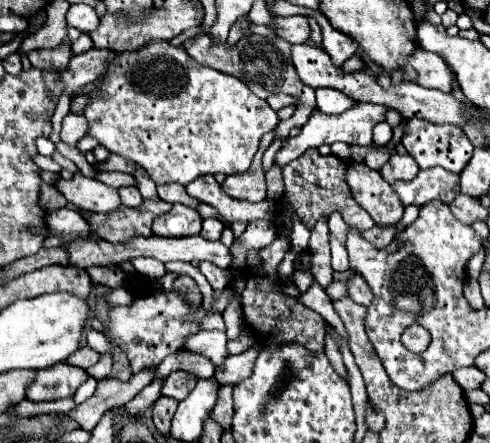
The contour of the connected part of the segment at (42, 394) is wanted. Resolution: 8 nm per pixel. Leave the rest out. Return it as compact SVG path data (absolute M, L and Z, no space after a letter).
M59 362L51 368L37 372L37 378L27 388L27 400L43 402L43 400L69 398L87 378L89 376L83 368Z

